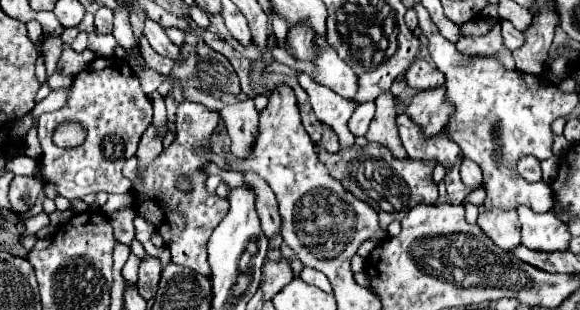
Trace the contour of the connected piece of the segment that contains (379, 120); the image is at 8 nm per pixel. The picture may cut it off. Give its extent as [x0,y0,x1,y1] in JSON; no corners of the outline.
[366,93,406,159]

